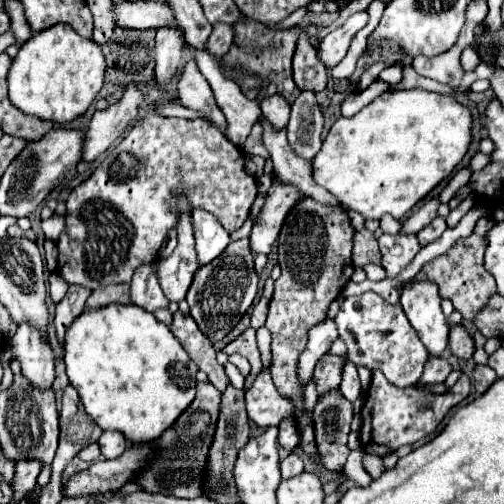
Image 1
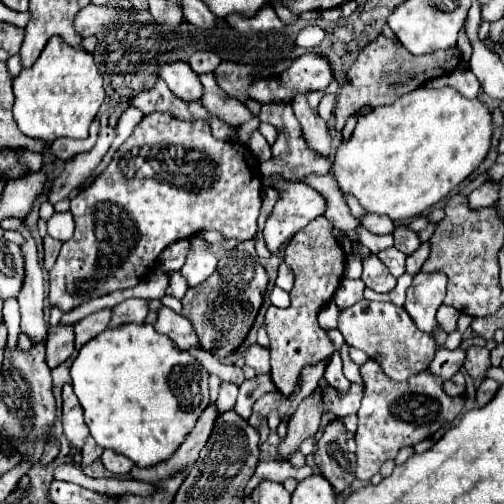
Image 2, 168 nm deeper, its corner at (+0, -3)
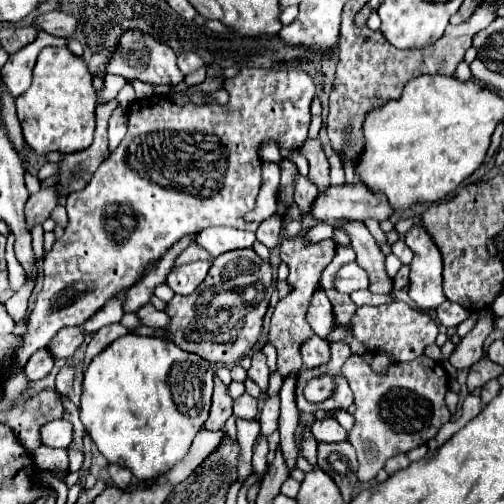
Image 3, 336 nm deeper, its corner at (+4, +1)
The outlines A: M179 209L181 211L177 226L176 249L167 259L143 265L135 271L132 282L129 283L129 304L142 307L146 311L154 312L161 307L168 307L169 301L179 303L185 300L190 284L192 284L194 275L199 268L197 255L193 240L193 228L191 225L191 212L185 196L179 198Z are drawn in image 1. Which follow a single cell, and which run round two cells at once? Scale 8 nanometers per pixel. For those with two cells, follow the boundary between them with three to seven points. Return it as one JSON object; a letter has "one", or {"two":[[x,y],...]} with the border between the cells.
{"A":{"two":[[155,263],[156,278],[160,290],[169,300]]}}

